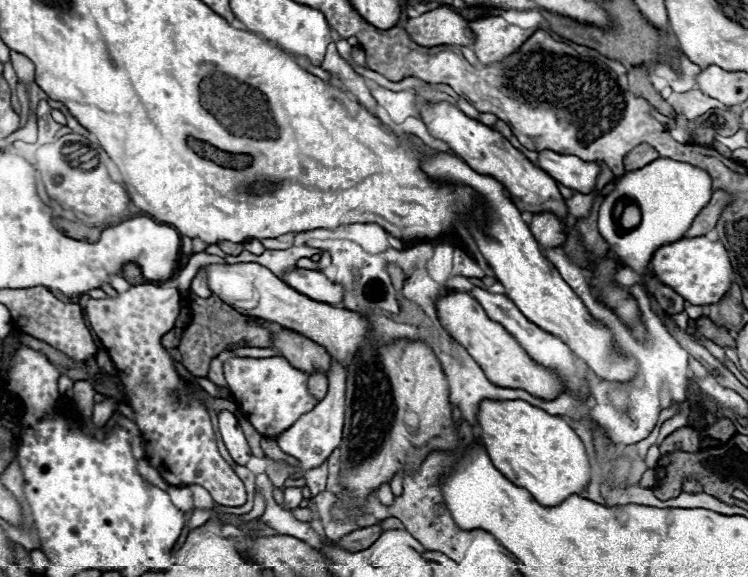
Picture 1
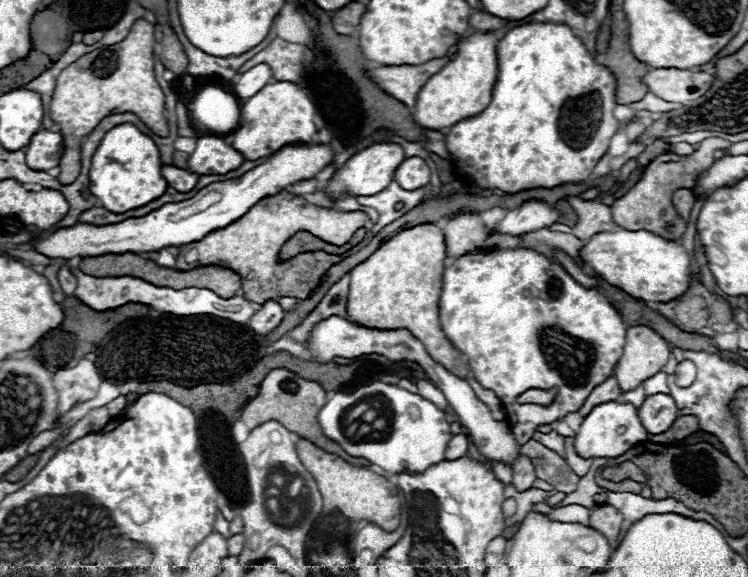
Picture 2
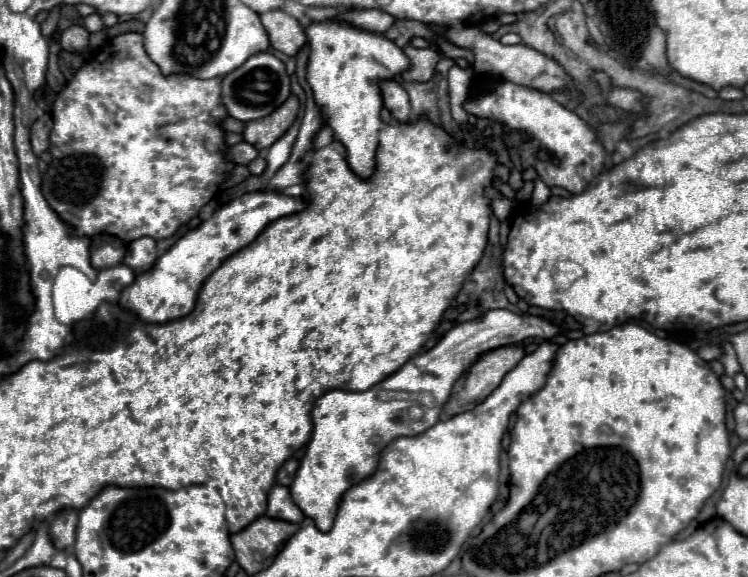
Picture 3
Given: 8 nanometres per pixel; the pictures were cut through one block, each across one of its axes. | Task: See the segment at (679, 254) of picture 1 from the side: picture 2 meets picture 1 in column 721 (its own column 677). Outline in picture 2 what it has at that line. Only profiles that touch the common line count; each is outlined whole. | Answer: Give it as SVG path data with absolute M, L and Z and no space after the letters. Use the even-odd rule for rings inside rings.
M624 230L594 234L582 248L580 258L592 266L606 282L622 288L634 298L644 302L672 302L686 294L692 282L690 256L682 244L664 240L646 230Z

